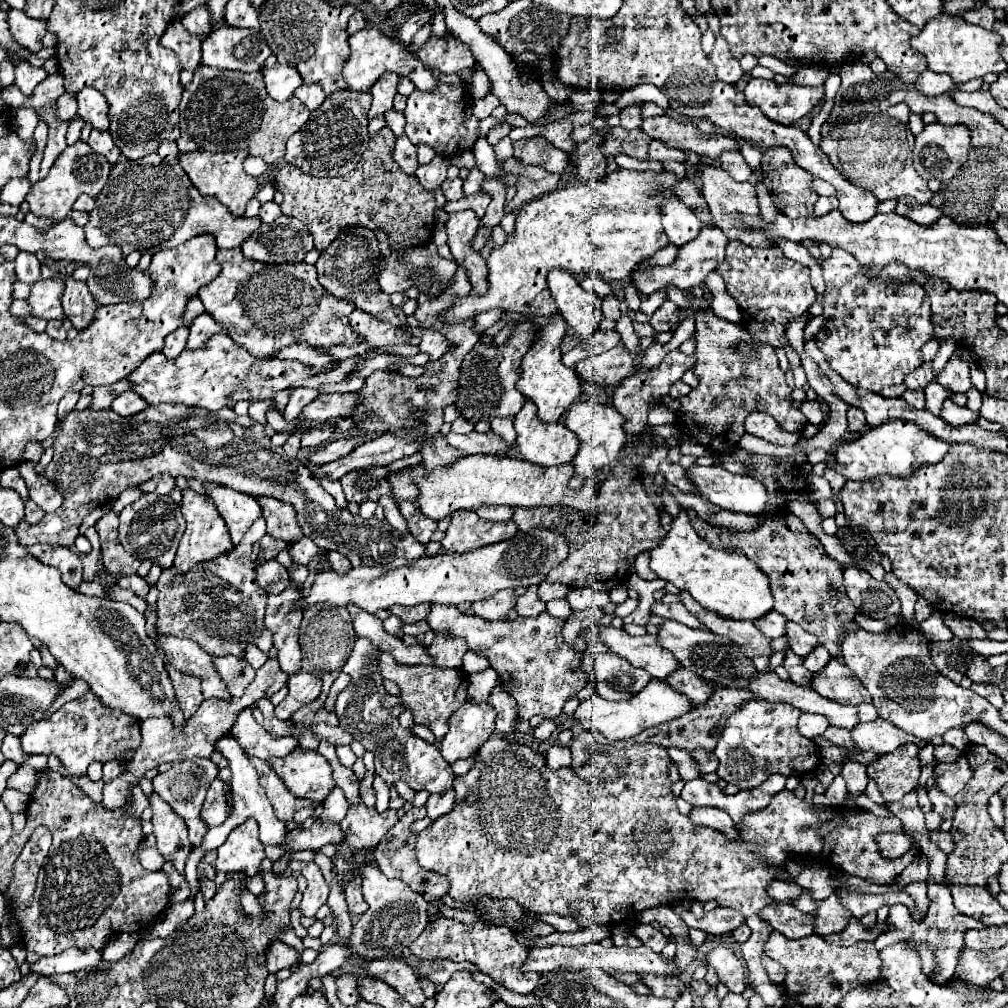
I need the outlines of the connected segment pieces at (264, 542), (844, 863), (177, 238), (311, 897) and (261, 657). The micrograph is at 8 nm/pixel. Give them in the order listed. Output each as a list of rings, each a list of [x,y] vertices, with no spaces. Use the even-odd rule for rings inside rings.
[[[265,534],[261,540],[259,540],[259,548],[261,548],[261,552],[263,552],[263,558],[257,562],[253,562],[253,566],[257,568],[261,562],[269,562],[269,560],[275,560],[277,558],[277,554],[281,552],[281,550],[285,550],[285,548],[289,548],[289,544],[287,542],[281,542],[279,538],[273,538],[273,536],[269,536],[269,534]]]
[[[493,734],[475,754],[475,766],[467,774],[455,778],[453,788],[457,792],[457,800],[453,812],[437,818],[433,826],[419,832],[419,864],[447,876],[451,884],[449,894],[459,902],[477,902],[479,896],[511,898],[535,914],[579,914],[581,928],[595,926],[595,922],[609,926],[611,920],[625,920],[629,914],[685,900],[715,900],[719,906],[741,910],[747,918],[747,926],[753,930],[751,938],[741,944],[741,954],[749,968],[749,984],[755,986],[763,1002],[771,1006],[781,998],[781,994],[777,986],[769,982],[765,968],[761,966],[761,956],[773,928],[763,922],[757,912],[767,904],[773,904],[765,888],[775,880],[773,876],[785,868],[787,860],[791,856],[821,858],[849,876],[885,884],[901,874],[901,870],[921,854],[919,842],[913,840],[913,848],[905,856],[897,860],[881,858],[873,836],[881,832],[903,832],[903,824],[897,816],[877,818],[871,812],[859,812],[857,808],[839,808],[835,810],[833,820],[821,822],[805,800],[799,800],[787,790],[775,794],[765,810],[743,818],[743,824],[739,826],[739,840],[727,840],[713,828],[691,824],[691,820],[677,810],[665,748],[643,744],[635,746],[631,754],[625,756],[631,762],[621,778],[605,782],[599,790],[587,790],[585,778],[579,778],[575,770],[561,768],[553,772],[545,766],[545,758],[529,746],[509,742]]]
[[[149,154],[141,160],[121,160],[111,168],[109,180],[101,194],[95,198],[95,210],[91,212],[91,220],[85,226],[85,236],[89,246],[99,248],[105,244],[117,244],[123,254],[131,254],[133,250],[141,252],[159,252],[165,248],[179,246],[193,236],[213,234],[217,238],[217,248],[239,248],[251,234],[261,228],[261,218],[237,218],[229,212],[225,204],[221,204],[213,196],[201,196],[193,186],[189,176],[179,164],[165,164],[157,154]]]
[[[291,862],[289,870],[297,870],[307,878],[309,886],[303,894],[299,910],[303,912],[303,916],[315,916],[317,910],[327,902],[327,894],[329,894],[329,886],[325,884],[319,866],[315,862]]]
[[[247,646],[247,648],[245,648],[245,660],[247,660],[255,670],[259,670],[259,668],[267,662],[267,654],[263,654],[257,646]]]

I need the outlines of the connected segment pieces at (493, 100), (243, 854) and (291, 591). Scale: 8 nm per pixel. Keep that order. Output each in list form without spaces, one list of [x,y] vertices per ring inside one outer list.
[[[485,96],[485,98],[474,102],[473,114],[479,118],[479,120],[483,120],[491,116],[491,112],[493,112],[497,106],[499,106],[499,98],[497,98],[497,96]]]
[[[247,818],[243,824],[233,828],[227,840],[217,848],[217,852],[217,870],[227,874],[245,872],[255,876],[261,868],[261,862],[265,860],[257,822],[253,818]]]
[[[289,586],[277,596],[269,596],[265,626],[273,632],[273,646],[279,650],[277,660],[285,674],[293,674],[301,668],[301,648],[299,648],[299,624],[301,610],[295,608],[301,592]]]

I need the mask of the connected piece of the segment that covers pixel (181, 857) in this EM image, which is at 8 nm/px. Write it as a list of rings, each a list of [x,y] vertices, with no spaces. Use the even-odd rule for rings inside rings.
[[[159,794],[149,798],[153,806],[153,834],[157,836],[157,848],[161,856],[171,862],[179,874],[185,874],[185,862],[193,850],[193,844],[187,838],[187,826],[169,804],[165,804]]]

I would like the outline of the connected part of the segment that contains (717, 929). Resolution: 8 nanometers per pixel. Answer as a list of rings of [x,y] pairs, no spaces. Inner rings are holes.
[[[715,908],[711,912],[705,912],[702,918],[696,917],[691,910],[686,910],[681,913],[681,917],[689,928],[699,928],[715,936],[733,932],[745,922],[741,912],[735,912],[729,908]]]

